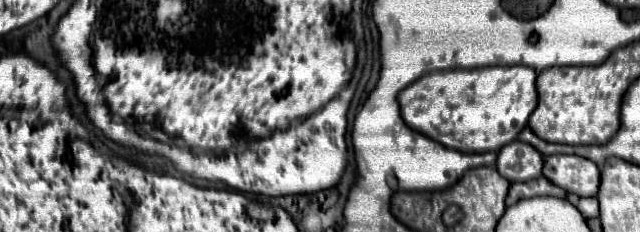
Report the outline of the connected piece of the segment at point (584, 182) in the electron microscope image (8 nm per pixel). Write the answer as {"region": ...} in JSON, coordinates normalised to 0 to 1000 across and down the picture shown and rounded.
{"region":[[[855,672],[848,716],[852,767],[902,845],[933,845],[939,802],[939,733],[930,698],[908,672]]]}

